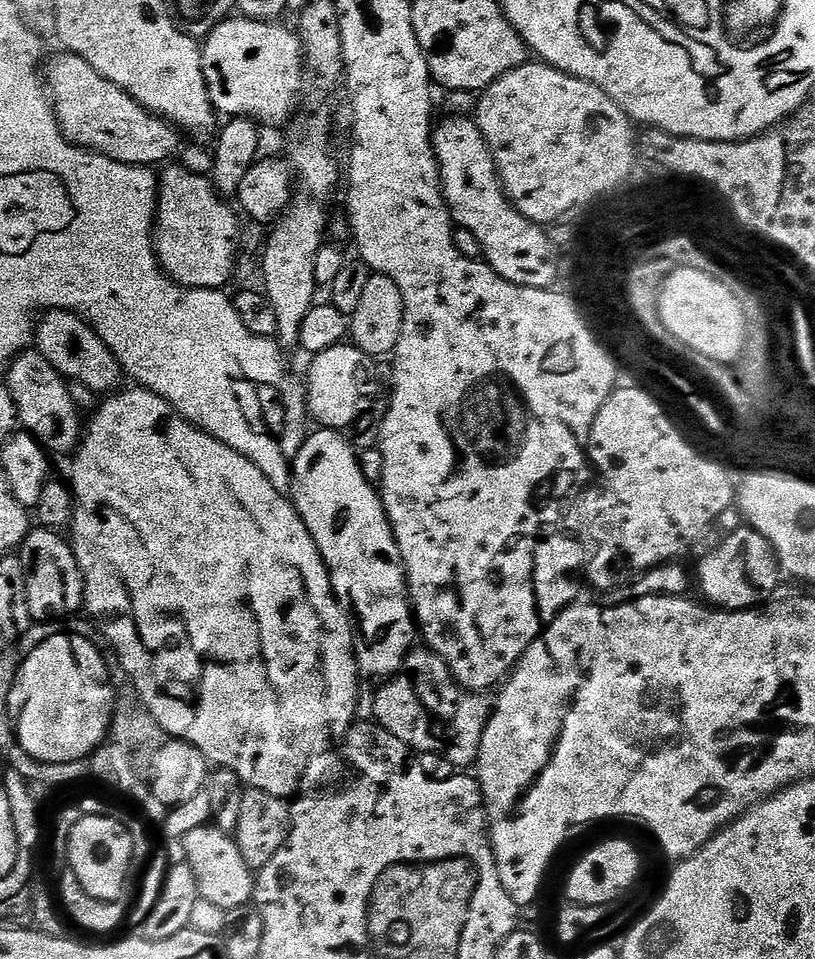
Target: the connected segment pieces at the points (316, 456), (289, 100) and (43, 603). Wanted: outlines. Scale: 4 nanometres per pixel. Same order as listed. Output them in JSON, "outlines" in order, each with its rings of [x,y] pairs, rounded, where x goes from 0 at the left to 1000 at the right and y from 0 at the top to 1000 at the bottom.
{"outlines":[[[[393,446],[391,448],[384,449],[382,454],[374,458],[373,464],[368,466],[368,472],[363,474],[363,481],[358,484],[358,512],[356,514],[356,520],[358,527],[363,529],[364,536],[371,540],[371,544],[375,544],[375,553],[380,553],[380,561],[385,561],[385,565],[390,569],[390,574],[398,583],[398,589],[402,591],[405,607],[412,620],[412,627],[416,628],[418,634],[426,637],[434,652],[437,692],[442,696],[443,706],[452,708],[453,705],[454,708],[461,709],[460,711],[470,711],[485,705],[486,702],[494,697],[496,687],[499,686],[503,677],[507,675],[506,666],[512,666],[513,663],[513,651],[508,645],[508,635],[503,629],[501,619],[501,600],[496,597],[493,578],[486,568],[481,545],[476,543],[471,526],[466,522],[463,506],[455,505],[449,498],[449,494],[444,494],[444,486],[442,485],[442,477],[438,468],[432,466],[431,458],[428,458],[421,449],[409,448],[406,446]]],[[[281,19],[249,43],[245,59],[260,112],[266,118],[276,117],[280,123],[308,123],[328,131],[344,129],[364,116],[363,103],[368,100],[368,87],[375,80],[375,63],[367,36],[346,26]]],[[[40,550],[22,578],[32,594],[32,624],[37,628],[40,648],[74,647],[103,634],[103,604],[87,566],[72,554]]]]}

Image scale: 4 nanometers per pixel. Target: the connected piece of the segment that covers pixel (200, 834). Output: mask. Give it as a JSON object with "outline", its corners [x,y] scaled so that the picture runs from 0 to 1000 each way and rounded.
{"outline":[[[254,859],[243,865],[237,865],[234,870],[228,870],[223,884],[226,884],[225,896],[237,907],[239,919],[243,920],[243,932],[247,938],[263,945],[272,945],[275,951],[310,942],[314,914],[307,903],[302,903],[288,875],[281,869]]]}

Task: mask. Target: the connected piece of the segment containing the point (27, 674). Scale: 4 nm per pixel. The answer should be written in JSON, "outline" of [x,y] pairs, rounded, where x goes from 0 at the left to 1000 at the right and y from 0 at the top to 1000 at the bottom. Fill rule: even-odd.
{"outline":[[[59,663],[48,673],[40,675],[36,684],[29,687],[27,694],[18,698],[17,704],[20,709],[13,710],[15,718],[12,719],[12,728],[10,729],[10,741],[13,750],[17,752],[17,762],[25,777],[32,782],[32,786],[37,786],[43,792],[50,792],[54,797],[85,797],[92,792],[102,792],[113,787],[114,782],[133,769],[133,758],[137,756],[137,743],[140,741],[140,717],[137,722],[137,713],[133,710],[133,692],[128,689],[128,684],[107,667],[103,663]]]}

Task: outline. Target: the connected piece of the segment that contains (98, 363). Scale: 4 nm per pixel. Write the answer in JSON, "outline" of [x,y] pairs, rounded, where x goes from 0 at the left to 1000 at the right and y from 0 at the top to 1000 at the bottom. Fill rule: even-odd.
{"outline":[[[75,321],[58,322],[42,338],[42,363],[82,397],[94,396],[119,411],[136,411],[148,404],[150,385],[145,373],[134,365],[130,357],[125,357],[112,337],[91,325]]]}

